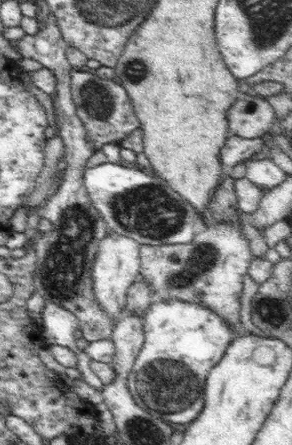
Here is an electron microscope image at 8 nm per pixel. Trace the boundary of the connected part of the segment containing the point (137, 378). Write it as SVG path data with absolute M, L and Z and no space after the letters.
M179 298L154 299L142 318L144 343L128 377L129 391L137 405L151 411L153 415L159 415L167 424L189 426L204 407L203 391L210 369L221 361L227 347L238 335L217 312L197 302Z

